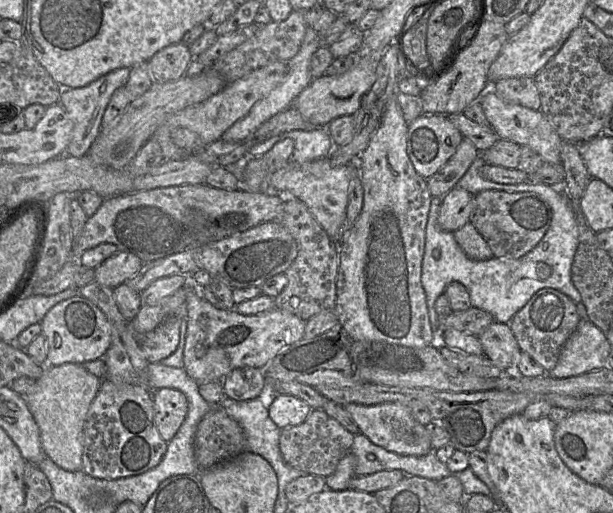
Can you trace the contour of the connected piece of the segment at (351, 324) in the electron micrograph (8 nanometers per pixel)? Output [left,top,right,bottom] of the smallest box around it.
[335,92,434,348]

